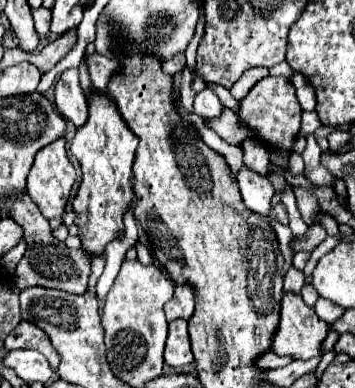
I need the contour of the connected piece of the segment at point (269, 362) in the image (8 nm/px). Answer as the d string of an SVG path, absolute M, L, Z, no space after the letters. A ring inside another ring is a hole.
M266 350L264 354L260 354L256 360L254 360L254 366L256 368L260 368L260 370L270 370L270 368L282 368L282 366L286 366L286 364L290 364L290 358L280 358L280 356L276 356L272 350Z

